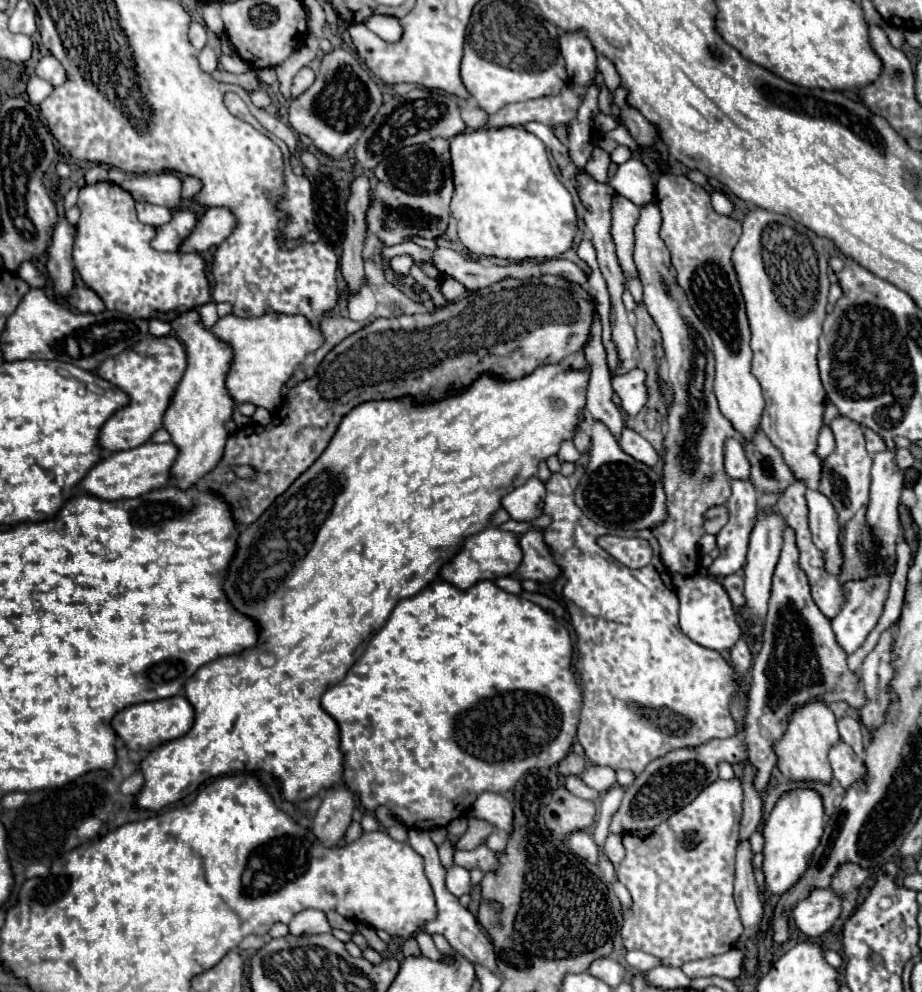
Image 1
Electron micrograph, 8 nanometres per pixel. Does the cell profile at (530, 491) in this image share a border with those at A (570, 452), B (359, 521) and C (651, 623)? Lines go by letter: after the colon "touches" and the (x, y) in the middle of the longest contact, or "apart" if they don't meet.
A: apart
B: touches (513, 488)
C: touches (544, 499)

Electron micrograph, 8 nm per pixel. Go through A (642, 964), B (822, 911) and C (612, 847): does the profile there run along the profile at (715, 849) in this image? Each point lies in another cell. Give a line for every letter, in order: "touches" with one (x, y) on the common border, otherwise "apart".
A: touches (645, 953)
B: apart
C: touches (624, 851)

